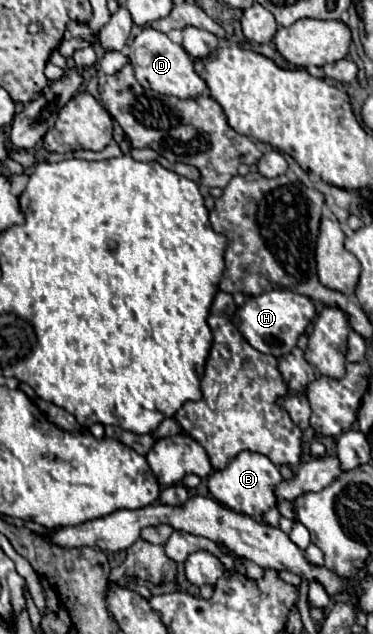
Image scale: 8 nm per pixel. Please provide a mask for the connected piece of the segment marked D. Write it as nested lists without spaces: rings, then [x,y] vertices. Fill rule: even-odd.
[[[144,28],[142,34],[134,38],[130,46],[130,64],[134,66],[136,80],[144,88],[150,88],[154,92],[188,100],[188,98],[198,98],[208,90],[206,82],[196,74],[190,54],[180,44],[172,42],[164,32],[158,32],[154,28]]]

